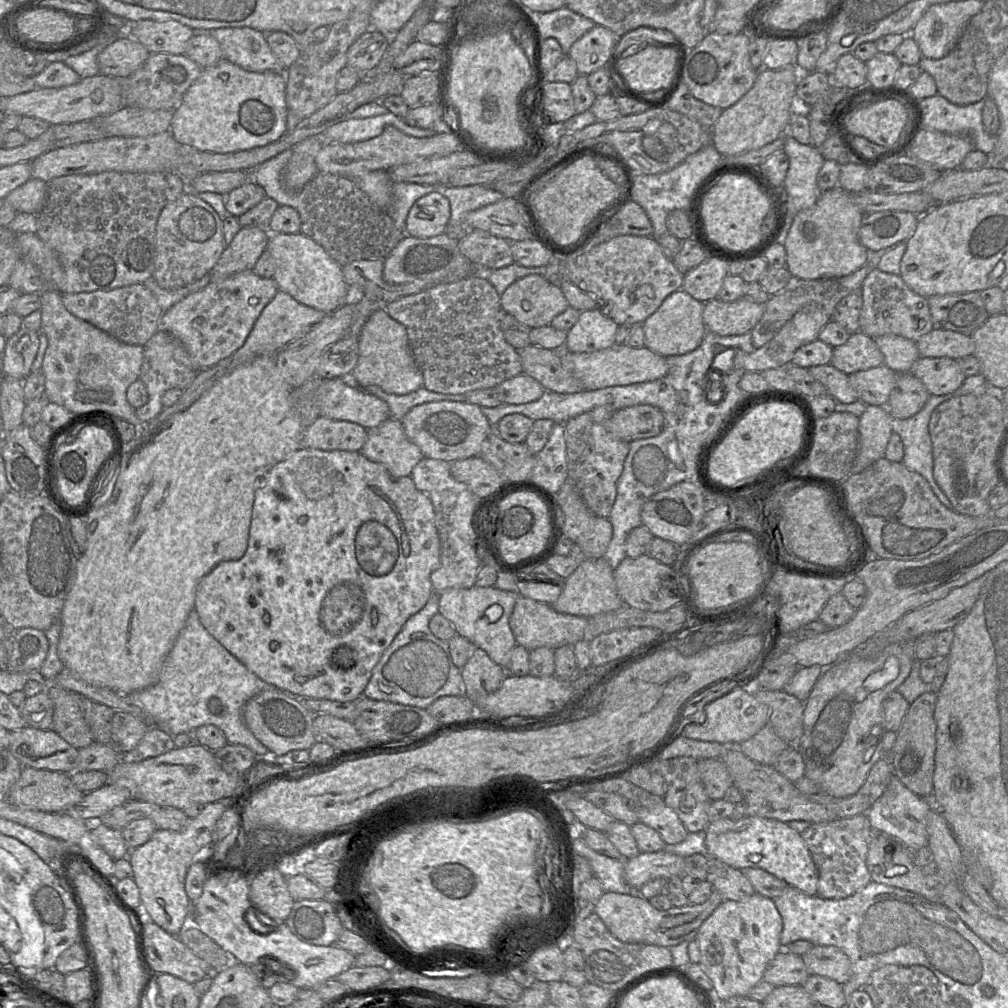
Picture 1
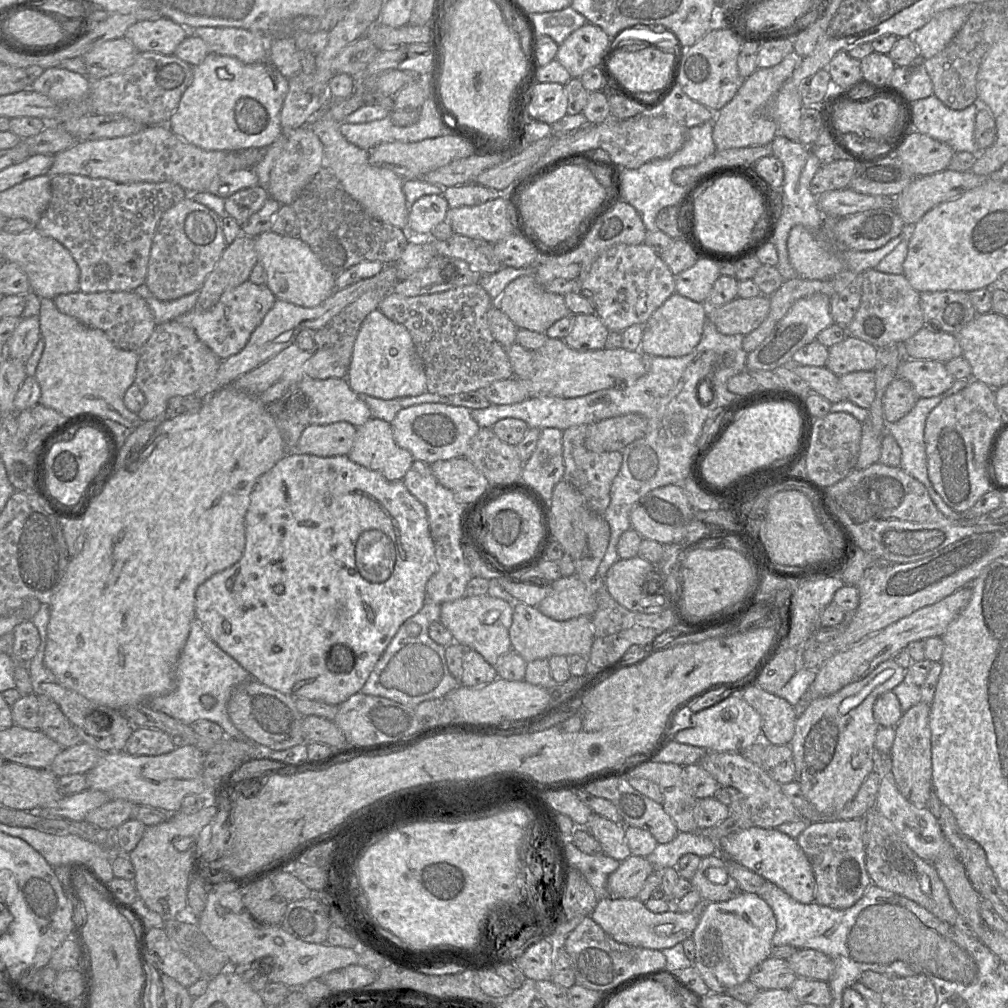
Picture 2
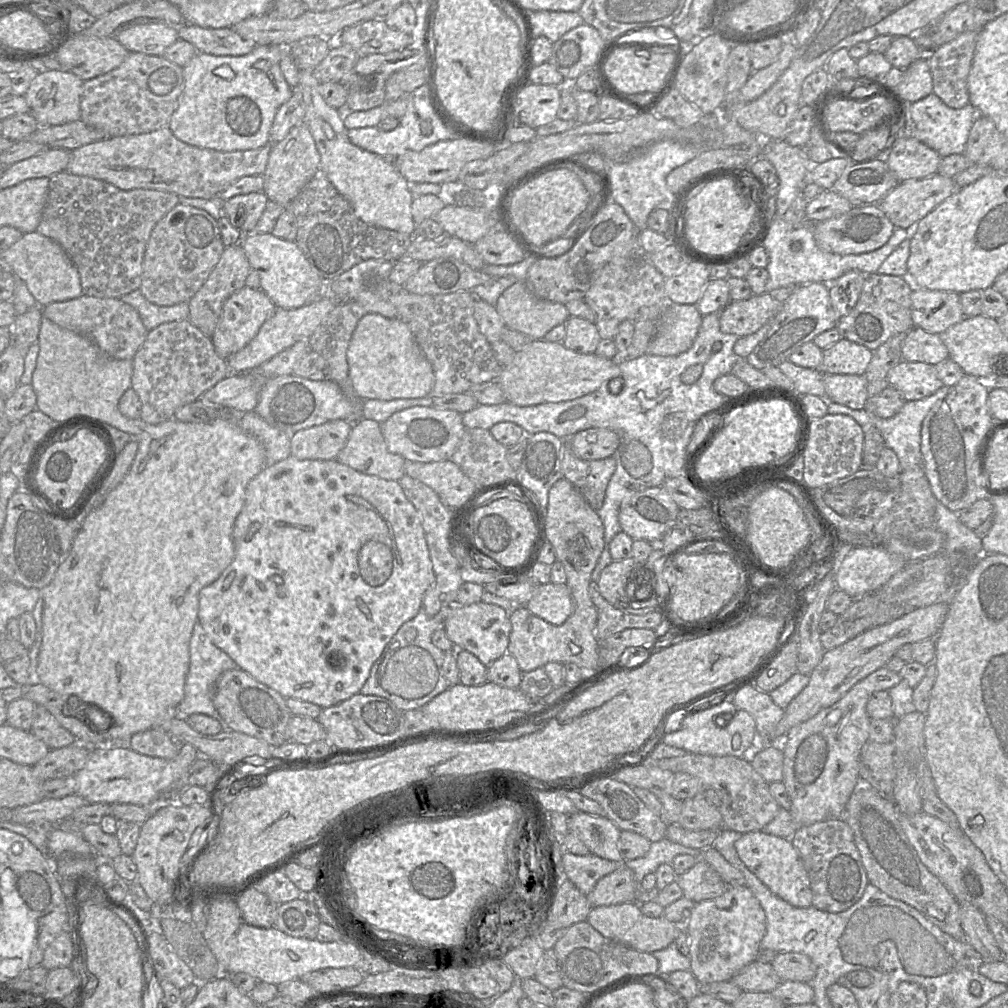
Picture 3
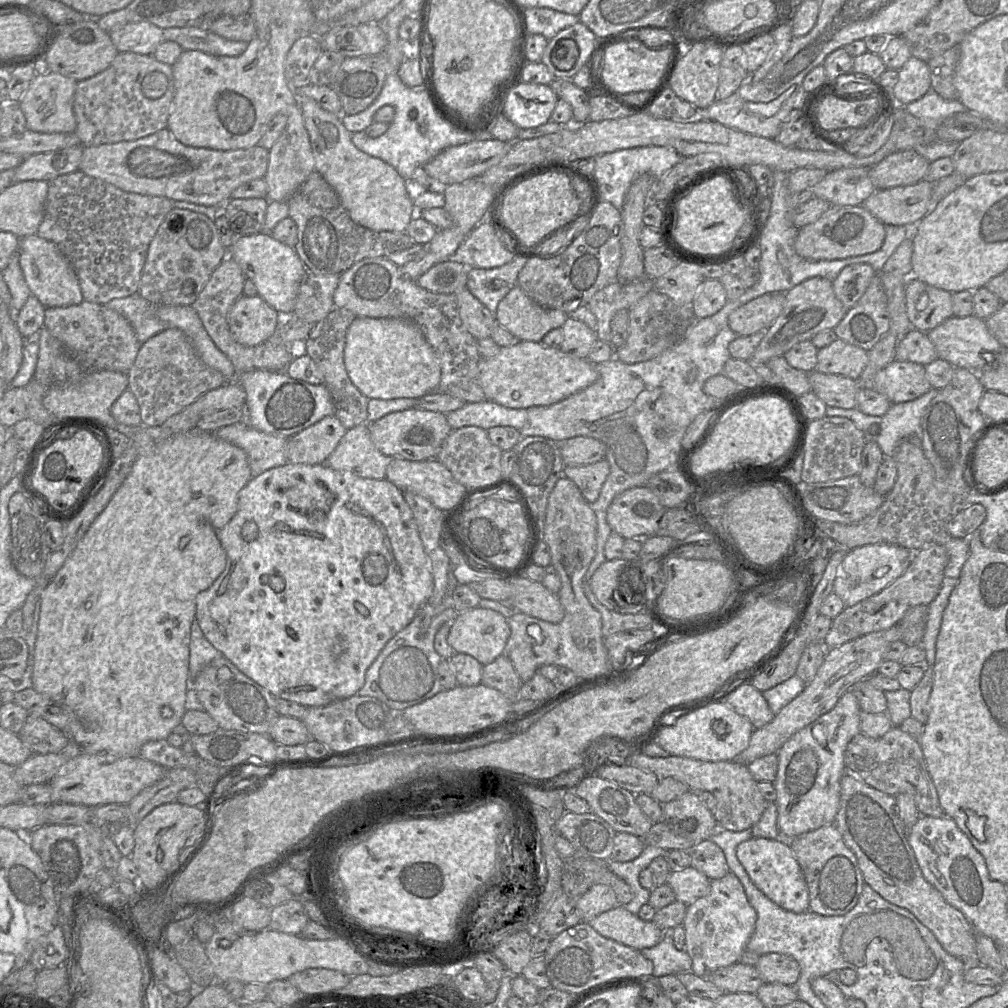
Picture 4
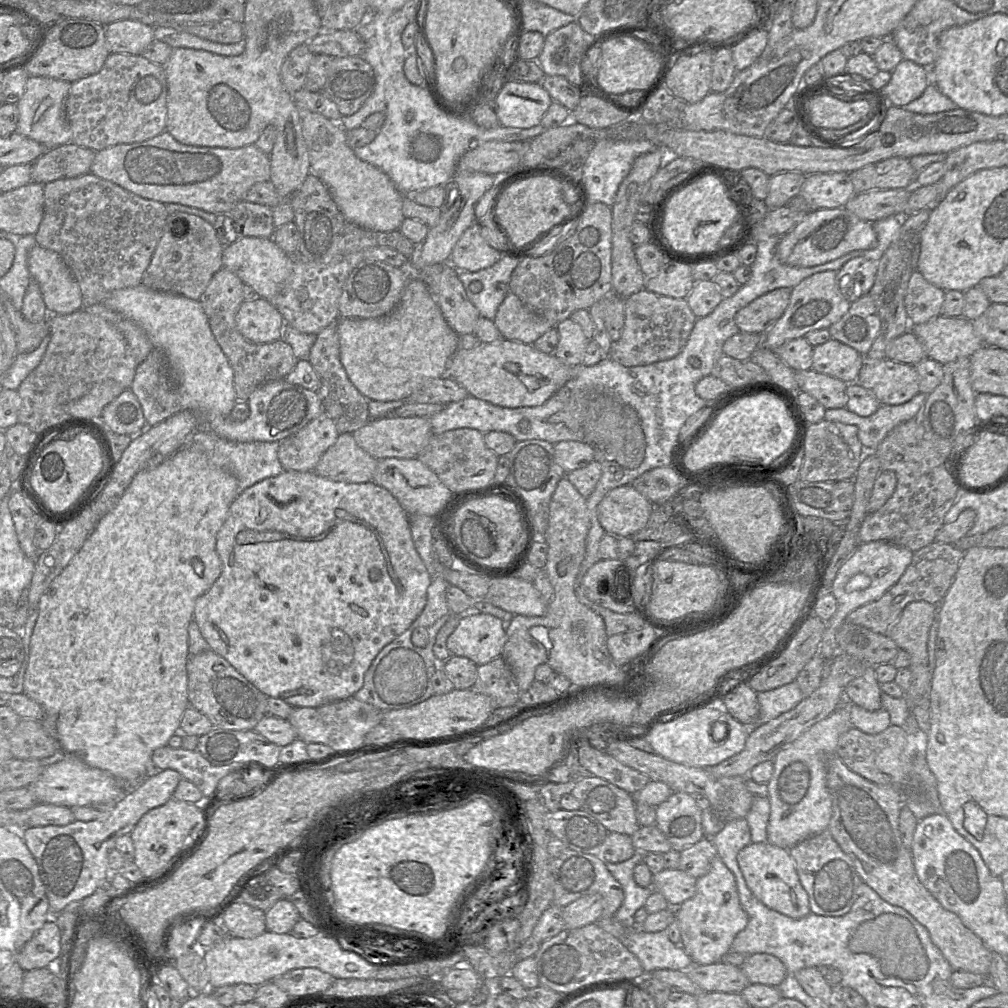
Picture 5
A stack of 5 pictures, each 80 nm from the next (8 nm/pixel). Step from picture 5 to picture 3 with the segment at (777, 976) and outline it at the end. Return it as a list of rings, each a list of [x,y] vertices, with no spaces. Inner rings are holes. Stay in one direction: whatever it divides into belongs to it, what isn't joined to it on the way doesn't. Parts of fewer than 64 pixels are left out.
[[[779,953],[771,964],[782,981],[808,983],[816,973],[816,966],[811,958],[802,953]]]

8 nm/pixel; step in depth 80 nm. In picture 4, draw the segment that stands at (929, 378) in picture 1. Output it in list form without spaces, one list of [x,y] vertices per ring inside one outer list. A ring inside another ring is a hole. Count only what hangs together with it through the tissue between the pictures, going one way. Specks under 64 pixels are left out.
[[[894,360],[874,377],[873,389],[884,395],[891,404],[912,401],[931,389],[926,377],[925,366],[913,362]]]

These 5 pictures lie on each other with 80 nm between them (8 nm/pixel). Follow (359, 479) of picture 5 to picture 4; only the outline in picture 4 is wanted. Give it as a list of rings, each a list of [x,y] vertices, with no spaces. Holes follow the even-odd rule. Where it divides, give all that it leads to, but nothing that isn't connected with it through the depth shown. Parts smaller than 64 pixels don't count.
[[[363,423],[346,431],[325,464],[363,478],[385,479],[386,469],[392,459],[375,447],[369,424]]]

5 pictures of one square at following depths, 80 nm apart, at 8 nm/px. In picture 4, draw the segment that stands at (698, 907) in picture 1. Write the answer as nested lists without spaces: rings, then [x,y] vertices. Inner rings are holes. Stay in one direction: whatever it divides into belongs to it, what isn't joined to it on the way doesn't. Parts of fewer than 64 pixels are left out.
[[[624,905],[597,915],[589,924],[602,936],[639,951],[657,945],[664,933],[652,921],[642,920]]]

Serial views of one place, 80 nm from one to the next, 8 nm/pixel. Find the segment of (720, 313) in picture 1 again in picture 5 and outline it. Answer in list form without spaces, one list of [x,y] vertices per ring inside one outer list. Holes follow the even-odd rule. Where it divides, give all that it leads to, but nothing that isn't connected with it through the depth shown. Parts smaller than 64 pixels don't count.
[[[778,288],[756,298],[735,314],[735,324],[742,332],[765,334],[786,310],[790,295],[790,288]]]

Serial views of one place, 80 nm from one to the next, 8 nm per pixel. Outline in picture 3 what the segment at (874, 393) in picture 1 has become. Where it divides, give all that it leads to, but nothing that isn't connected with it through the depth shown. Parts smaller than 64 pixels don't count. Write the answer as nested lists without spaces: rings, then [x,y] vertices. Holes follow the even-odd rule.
[[[824,375],[824,387],[828,401],[853,410],[864,409],[868,393],[865,375]]]

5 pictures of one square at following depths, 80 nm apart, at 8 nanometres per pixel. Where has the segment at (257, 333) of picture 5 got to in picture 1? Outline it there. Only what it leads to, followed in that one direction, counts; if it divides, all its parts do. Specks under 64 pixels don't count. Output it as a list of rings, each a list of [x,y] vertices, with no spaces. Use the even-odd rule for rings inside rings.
[[[253,271],[239,272],[222,281],[210,282],[203,289],[189,294],[174,304],[161,315],[159,330],[170,332],[183,344],[196,370],[208,369],[243,346],[261,312],[278,290],[272,278],[262,278]]]

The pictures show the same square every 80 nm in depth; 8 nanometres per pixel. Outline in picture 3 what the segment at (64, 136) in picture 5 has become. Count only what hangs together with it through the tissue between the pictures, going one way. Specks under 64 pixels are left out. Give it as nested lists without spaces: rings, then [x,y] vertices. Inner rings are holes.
[[[49,70],[39,73],[24,95],[30,113],[37,120],[39,126],[61,125],[80,120],[83,84],[82,79],[68,71]]]

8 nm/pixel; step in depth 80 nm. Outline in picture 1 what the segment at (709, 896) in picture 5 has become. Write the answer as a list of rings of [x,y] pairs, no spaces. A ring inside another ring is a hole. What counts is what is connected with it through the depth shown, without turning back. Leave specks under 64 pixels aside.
[[[754,894],[747,900],[725,900],[701,924],[695,936],[700,951],[700,966],[713,983],[711,994],[723,1002],[731,997],[747,997],[749,991],[763,979],[768,964],[780,952],[780,937],[783,930],[782,918],[773,900]]]

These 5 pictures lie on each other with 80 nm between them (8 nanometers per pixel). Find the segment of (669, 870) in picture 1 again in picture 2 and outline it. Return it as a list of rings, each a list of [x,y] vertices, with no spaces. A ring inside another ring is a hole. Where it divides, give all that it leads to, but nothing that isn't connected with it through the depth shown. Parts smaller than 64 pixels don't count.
[[[631,855],[608,877],[610,897],[637,898],[646,879],[654,872],[646,857]]]

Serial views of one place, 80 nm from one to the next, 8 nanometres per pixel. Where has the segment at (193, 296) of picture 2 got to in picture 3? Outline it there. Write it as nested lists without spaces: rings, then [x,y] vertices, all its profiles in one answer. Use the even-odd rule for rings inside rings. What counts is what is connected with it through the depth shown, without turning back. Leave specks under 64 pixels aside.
[[[139,288],[123,295],[120,299],[137,310],[148,331],[163,323],[188,319],[190,313],[189,302],[160,306],[147,300]]]

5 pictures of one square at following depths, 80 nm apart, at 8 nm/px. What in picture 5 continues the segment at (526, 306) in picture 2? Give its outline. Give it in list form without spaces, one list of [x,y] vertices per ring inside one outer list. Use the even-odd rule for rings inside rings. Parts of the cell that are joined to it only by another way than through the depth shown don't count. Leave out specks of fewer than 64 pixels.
[[[511,292],[506,294],[493,321],[502,339],[530,345],[548,330],[555,328],[555,325],[526,307]]]

